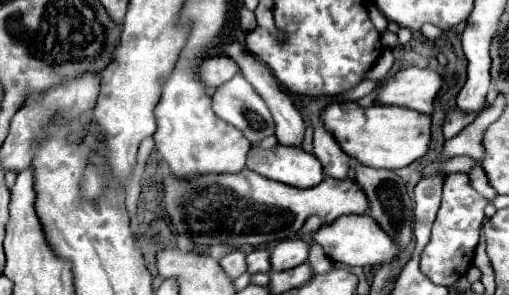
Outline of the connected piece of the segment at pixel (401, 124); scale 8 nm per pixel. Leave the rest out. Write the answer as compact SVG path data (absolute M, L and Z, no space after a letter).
M335 103L323 111L323 121L333 131L341 149L359 163L377 169L401 169L423 157L431 141L431 115L417 113L405 107L371 105L367 111L357 103Z

